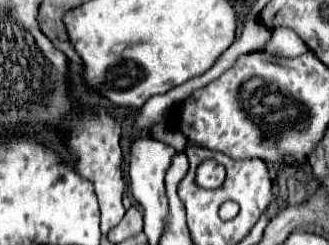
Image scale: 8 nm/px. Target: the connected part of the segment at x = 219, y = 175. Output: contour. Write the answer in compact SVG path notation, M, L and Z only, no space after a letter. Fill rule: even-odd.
M214 159L204 161L204 165L200 165L196 169L196 177L194 177L199 187L202 189L215 189L224 181L224 167L218 165ZM210 163L210 165L208 165ZM201 183L204 183L201 184Z

